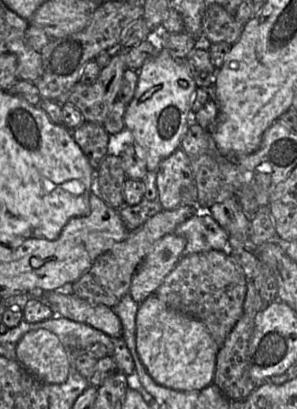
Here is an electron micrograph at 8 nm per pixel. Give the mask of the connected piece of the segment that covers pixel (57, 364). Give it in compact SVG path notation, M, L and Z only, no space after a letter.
M44 329L22 336L16 345L16 361L42 383L62 384L69 374L70 364L61 341Z

